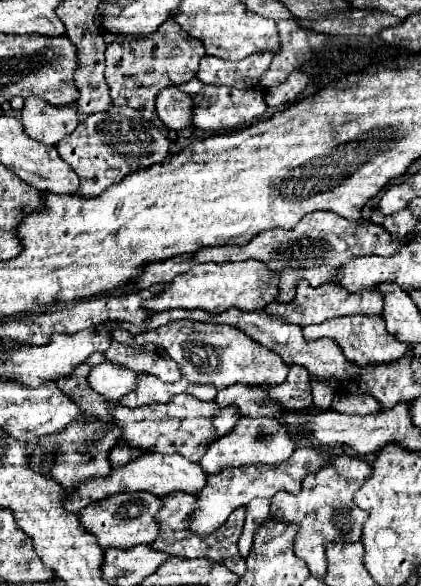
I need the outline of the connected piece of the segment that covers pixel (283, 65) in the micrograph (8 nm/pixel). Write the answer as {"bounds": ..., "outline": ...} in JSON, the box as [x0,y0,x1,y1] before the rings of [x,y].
{"bounds":[260,19,330,87],"outline":[[[294,19],[278,21],[278,35],[282,43],[280,51],[274,55],[268,71],[262,75],[260,87],[272,87],[276,83],[282,83],[288,71],[298,69],[300,63],[310,57],[310,53],[316,53],[330,43],[330,37],[314,35],[314,31],[302,29]]]}

